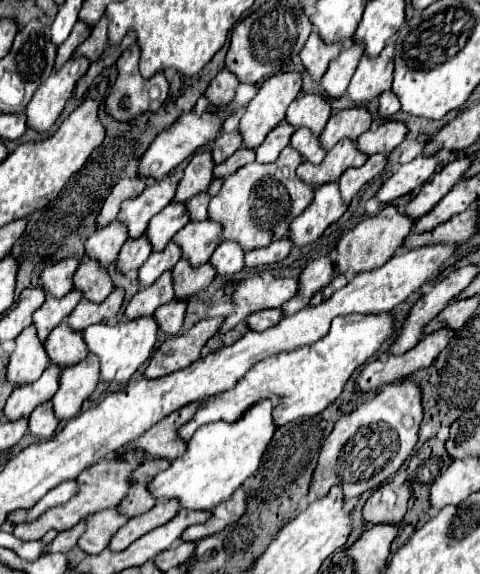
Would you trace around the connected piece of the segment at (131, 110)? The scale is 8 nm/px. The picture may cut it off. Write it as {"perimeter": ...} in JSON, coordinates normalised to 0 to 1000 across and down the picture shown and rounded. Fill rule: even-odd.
{"perimeter":[[[285,77],[269,80],[256,98],[244,105],[244,139],[240,146],[231,150],[227,164],[223,164],[223,174],[219,174],[219,192],[227,202],[235,202],[235,209],[244,213],[265,213],[265,209],[277,209],[302,195],[323,195],[327,188],[335,188],[335,181],[348,174],[348,164],[352,164],[352,143],[344,139],[344,132],[331,125],[323,129],[319,136],[302,139],[294,129],[290,129],[290,84]],[[331,146],[331,171],[315,171],[310,157],[315,150]]]}

